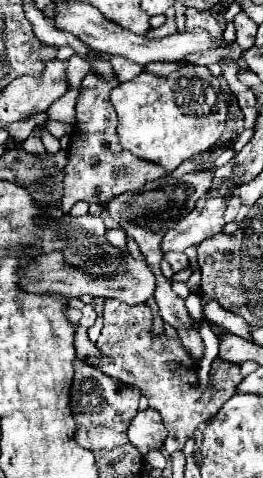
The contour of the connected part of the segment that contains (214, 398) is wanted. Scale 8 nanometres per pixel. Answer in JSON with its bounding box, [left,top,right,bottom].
[84,299,242,455]

